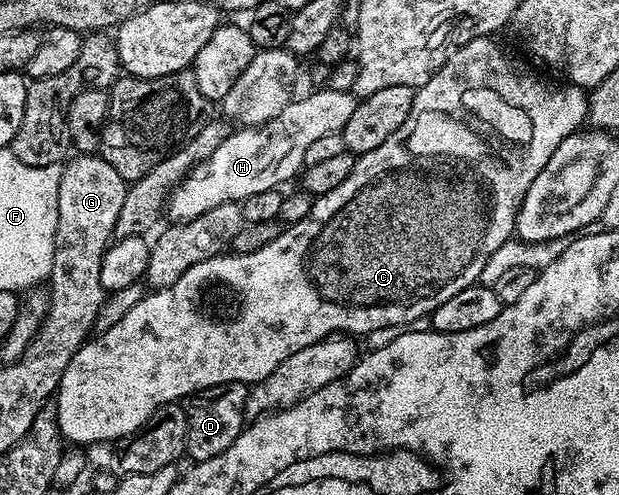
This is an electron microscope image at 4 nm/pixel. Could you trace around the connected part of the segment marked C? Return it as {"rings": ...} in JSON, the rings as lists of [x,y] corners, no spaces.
{"rings":[[[479,37],[462,47],[454,48],[446,58],[445,65],[424,86],[415,90],[412,109],[408,117],[404,117],[404,125],[400,125],[400,129],[396,129],[396,133],[392,133],[384,145],[376,145],[376,149],[357,156],[352,173],[348,173],[348,177],[344,177],[336,189],[317,196],[308,217],[299,223],[289,224],[282,230],[280,237],[276,237],[276,241],[264,245],[264,249],[256,249],[256,253],[223,253],[208,261],[200,261],[200,265],[192,265],[192,269],[188,269],[180,281],[143,294],[140,305],[135,305],[120,320],[120,325],[112,325],[108,333],[94,335],[83,343],[72,361],[68,361],[68,369],[64,369],[64,377],[56,392],[58,428],[62,430],[63,440],[67,444],[113,444],[140,429],[140,425],[144,425],[144,421],[148,421],[148,417],[152,417],[152,413],[156,413],[156,409],[166,403],[177,403],[198,391],[225,383],[256,384],[268,377],[268,373],[272,373],[272,369],[276,369],[284,357],[292,357],[296,349],[304,349],[339,333],[350,337],[365,337],[376,329],[401,328],[417,319],[427,318],[431,311],[444,305],[448,297],[456,297],[460,289],[475,286],[482,278],[484,265],[488,265],[488,257],[492,257],[492,253],[496,253],[496,249],[500,249],[500,245],[504,245],[515,234],[514,222],[518,216],[518,206],[528,193],[532,181],[536,181],[540,169],[548,165],[560,141],[579,130],[588,117],[588,95],[583,88],[541,83],[532,72],[525,71],[516,60],[509,59],[502,52],[501,45],[494,41],[490,37]]]}

